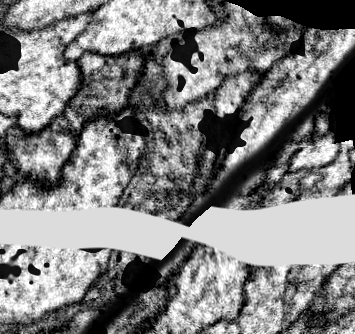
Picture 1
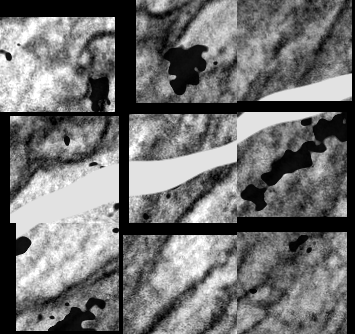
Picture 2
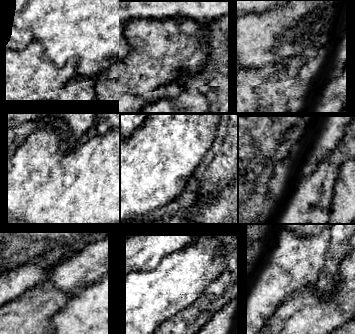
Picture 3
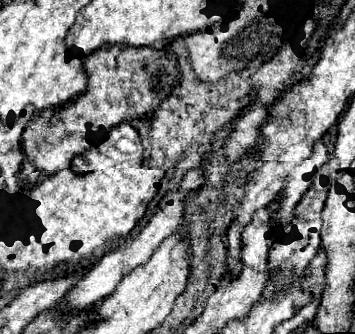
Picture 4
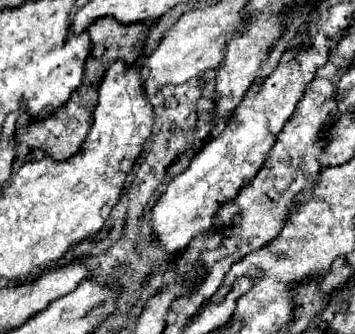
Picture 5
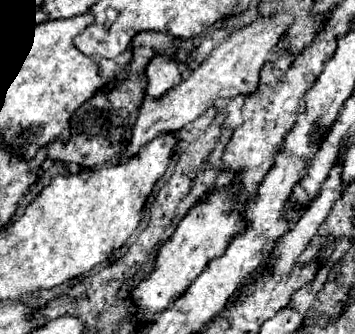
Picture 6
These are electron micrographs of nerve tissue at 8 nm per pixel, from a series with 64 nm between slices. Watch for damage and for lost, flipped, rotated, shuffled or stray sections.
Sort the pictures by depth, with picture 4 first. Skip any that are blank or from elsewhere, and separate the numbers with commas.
4, 3, 1, 5, 2, 6

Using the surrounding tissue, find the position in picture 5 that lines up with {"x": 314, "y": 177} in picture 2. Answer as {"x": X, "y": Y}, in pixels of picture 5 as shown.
{"x": 304, "y": 147}

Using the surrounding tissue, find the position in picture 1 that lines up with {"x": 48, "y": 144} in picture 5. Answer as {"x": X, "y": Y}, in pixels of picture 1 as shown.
{"x": 30, "y": 171}

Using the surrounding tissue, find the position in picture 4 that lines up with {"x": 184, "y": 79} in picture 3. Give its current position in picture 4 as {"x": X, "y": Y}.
{"x": 138, "y": 109}

